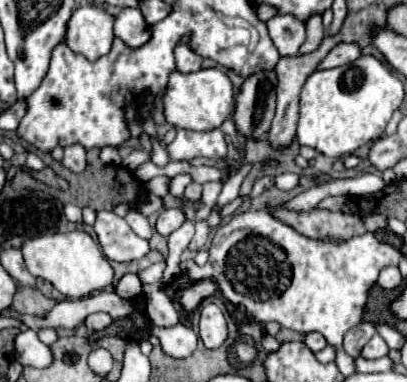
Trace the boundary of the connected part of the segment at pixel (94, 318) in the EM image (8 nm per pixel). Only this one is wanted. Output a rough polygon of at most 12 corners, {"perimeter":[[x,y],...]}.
{"perimeter":[[105,312],[91,314],[85,320],[91,330],[105,330],[113,318]]}

